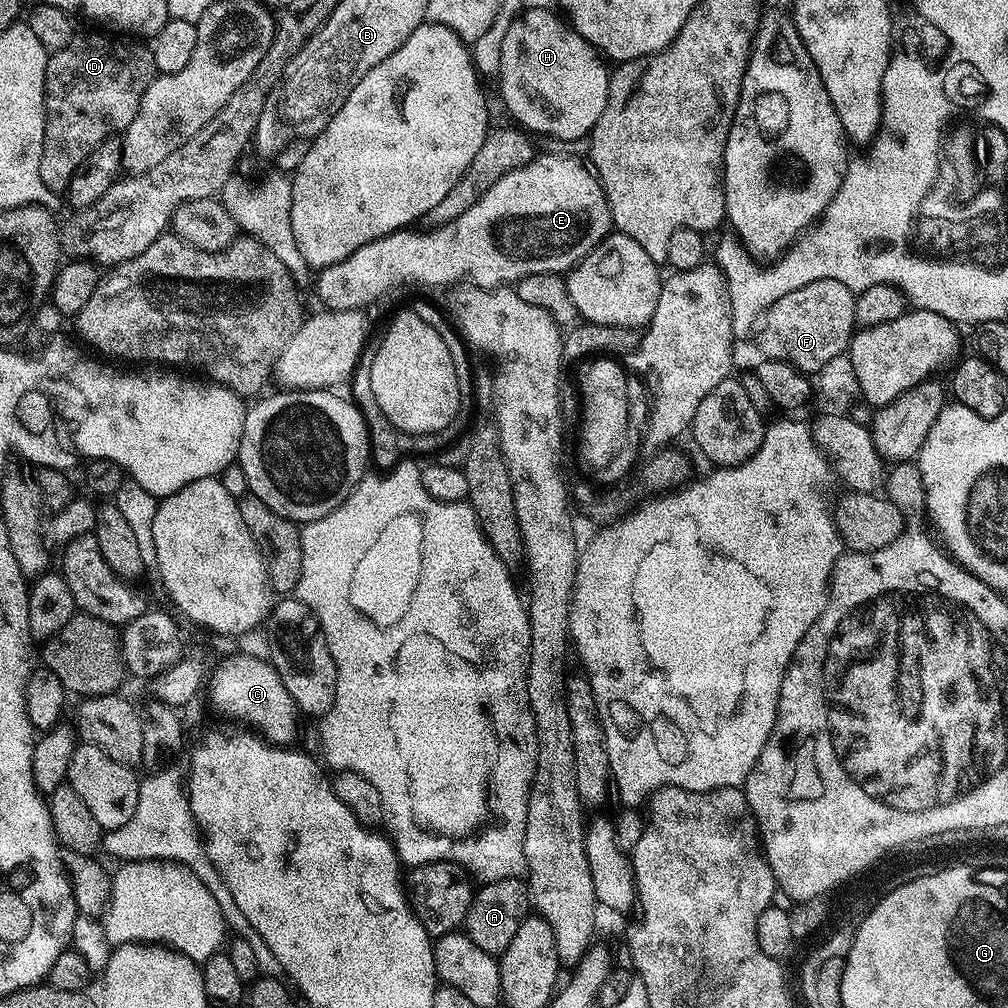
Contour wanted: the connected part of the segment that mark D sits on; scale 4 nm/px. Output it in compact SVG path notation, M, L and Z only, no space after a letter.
M92 32L89 36L76 34L64 49L53 52L48 57L44 71L44 145L40 173L42 182L51 192L67 193L68 183L85 158L102 141L128 129L130 122L134 122L134 114L138 114L142 94L146 94L150 82L157 75L155 54L147 43L121 38L116 34L108 35L112 36L103 36L100 32Z

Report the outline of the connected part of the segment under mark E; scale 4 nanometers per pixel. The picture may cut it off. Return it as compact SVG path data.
M537 155L526 166L522 166L518 170L510 170L510 174L498 178L498 182L494 182L494 186L490 186L490 190L486 190L486 194L482 194L482 198L478 198L478 202L474 202L474 206L470 206L470 210L466 210L466 214L462 214L462 218L454 218L454 222L441 224L428 230L432 232L412 232L416 230L392 232L389 236L383 236L358 250L354 250L354 254L350 254L350 258L319 269L317 276L320 277L316 280L316 292L320 295L321 302L324 303L321 305L330 312L354 310L355 308L364 310L369 307L367 304L374 303L379 296L386 295L391 288L396 288L399 284L448 284L447 286L455 286L461 282L467 282L476 284L480 288L499 288L509 282L526 278L530 274L542 274L543 272L567 273L575 268L585 256L591 254L614 228L608 199L599 182L597 173L585 161L584 164L580 160L575 160L572 156Z

